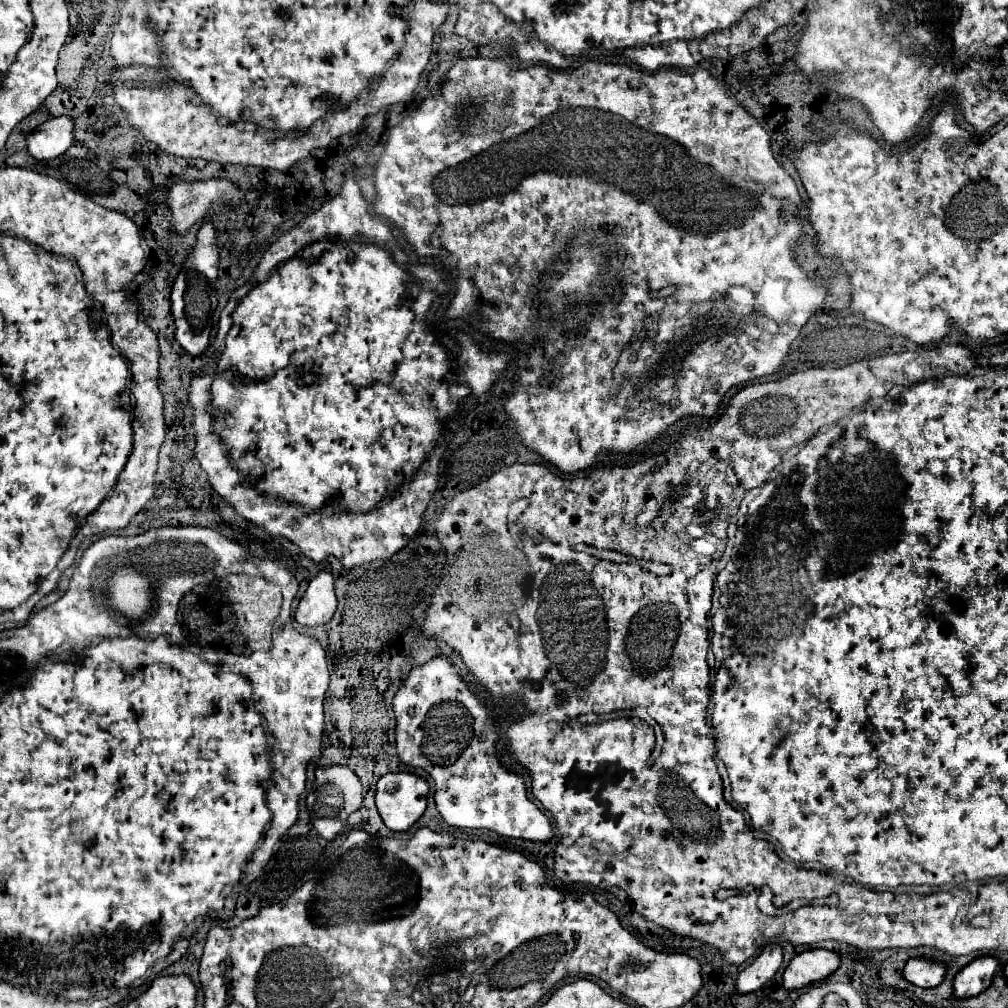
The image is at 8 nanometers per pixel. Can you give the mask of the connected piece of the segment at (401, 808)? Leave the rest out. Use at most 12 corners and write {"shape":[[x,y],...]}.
{"shape":[[388,772],[376,784],[384,824],[406,832],[426,810],[428,782]]}

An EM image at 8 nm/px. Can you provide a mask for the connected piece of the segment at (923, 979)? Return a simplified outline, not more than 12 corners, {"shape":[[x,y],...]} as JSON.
{"shape":[[910,958],[904,978],[934,988],[946,966],[930,958]]}

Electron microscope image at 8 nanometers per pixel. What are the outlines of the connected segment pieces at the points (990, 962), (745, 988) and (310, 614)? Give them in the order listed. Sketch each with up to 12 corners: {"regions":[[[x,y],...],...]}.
{"regions":[[[996,956],[972,960],[954,978],[954,996],[984,992],[1000,968]],[[778,942],[736,978],[736,990],[748,994],[762,988],[782,966]],[[312,578],[296,610],[300,626],[328,624],[336,612],[334,578]]]}

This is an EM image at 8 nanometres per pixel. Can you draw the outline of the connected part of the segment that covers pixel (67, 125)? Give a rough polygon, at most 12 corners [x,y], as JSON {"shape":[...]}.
{"shape":[[68,116],[46,120],[28,134],[36,160],[64,154],[74,142]]}

